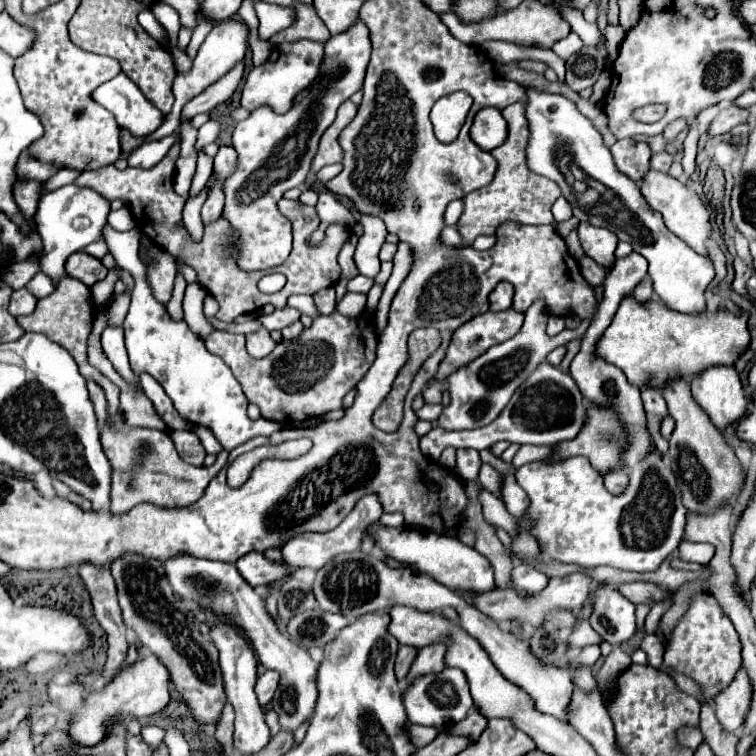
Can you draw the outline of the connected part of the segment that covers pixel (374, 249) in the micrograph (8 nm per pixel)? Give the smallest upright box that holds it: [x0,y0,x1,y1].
[354,216,388,278]

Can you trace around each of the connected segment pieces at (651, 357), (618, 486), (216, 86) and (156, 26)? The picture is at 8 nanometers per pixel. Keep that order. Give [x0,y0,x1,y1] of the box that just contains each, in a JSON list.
[[596,296,748,388],[604,470,628,494],[182,60,244,118],[138,9,166,41]]

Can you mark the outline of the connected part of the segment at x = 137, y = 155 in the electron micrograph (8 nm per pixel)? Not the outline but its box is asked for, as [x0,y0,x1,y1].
[128,136,178,168]

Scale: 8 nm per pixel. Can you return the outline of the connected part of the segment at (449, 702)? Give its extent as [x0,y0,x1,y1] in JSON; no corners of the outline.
[404,668,474,730]

